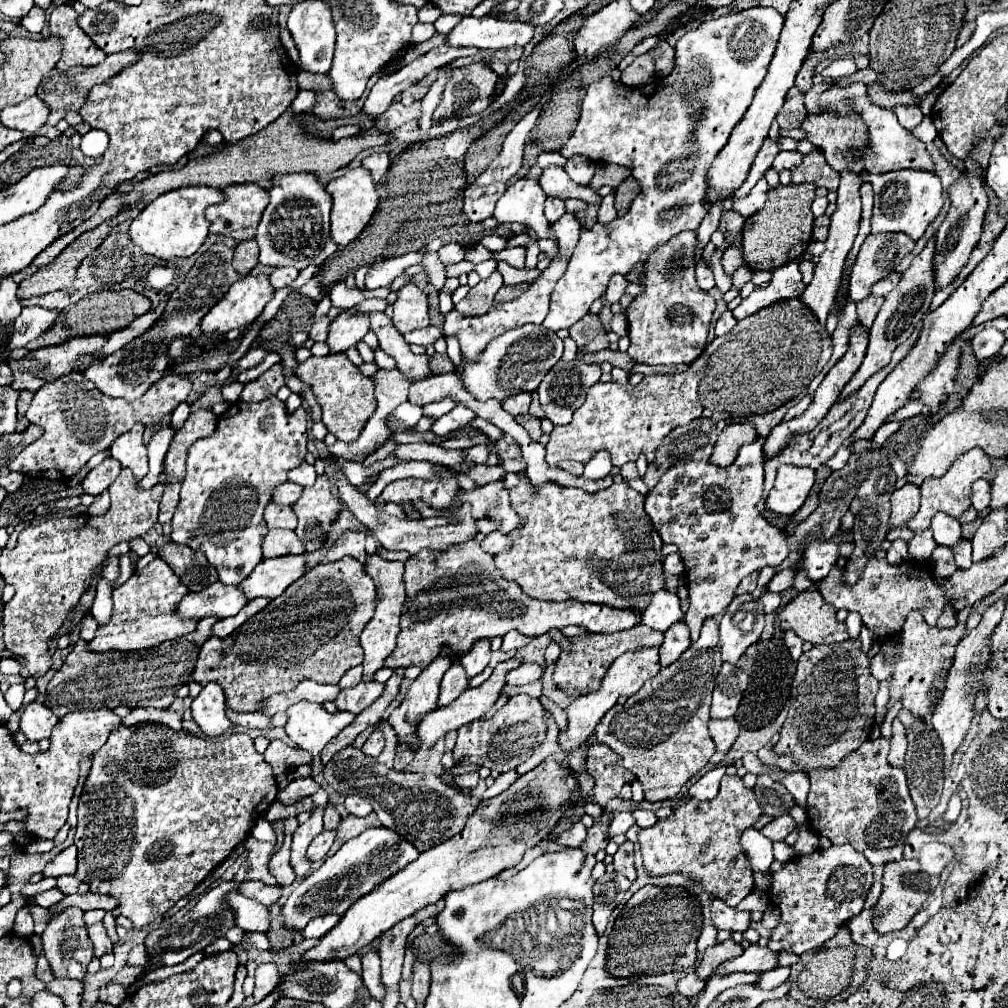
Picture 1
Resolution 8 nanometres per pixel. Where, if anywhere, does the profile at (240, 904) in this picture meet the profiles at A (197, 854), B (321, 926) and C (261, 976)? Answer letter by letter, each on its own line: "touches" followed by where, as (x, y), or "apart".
A: apart
B: apart
C: apart

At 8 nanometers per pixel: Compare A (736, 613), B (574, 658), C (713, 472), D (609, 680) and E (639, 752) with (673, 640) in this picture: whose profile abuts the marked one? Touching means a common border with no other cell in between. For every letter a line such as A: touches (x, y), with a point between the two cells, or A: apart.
A: apart
B: touches (663, 639)
C: touches (688, 630)
D: touches (658, 657)
E: touches (677, 658)

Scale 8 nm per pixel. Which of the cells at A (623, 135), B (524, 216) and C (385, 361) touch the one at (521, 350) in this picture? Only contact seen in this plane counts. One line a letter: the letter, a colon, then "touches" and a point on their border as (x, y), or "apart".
A: touches (547, 328)
B: apart
C: apart

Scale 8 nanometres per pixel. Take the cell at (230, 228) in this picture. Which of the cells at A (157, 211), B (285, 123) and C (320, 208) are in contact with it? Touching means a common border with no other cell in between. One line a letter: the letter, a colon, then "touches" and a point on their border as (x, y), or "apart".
A: touches (210, 205)
B: touches (246, 182)
C: touches (262, 213)

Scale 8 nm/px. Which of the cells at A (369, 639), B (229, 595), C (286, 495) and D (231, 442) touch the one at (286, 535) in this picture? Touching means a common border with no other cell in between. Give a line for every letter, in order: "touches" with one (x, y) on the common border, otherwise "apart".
A: apart
B: apart
C: apart
D: touches (261, 543)

